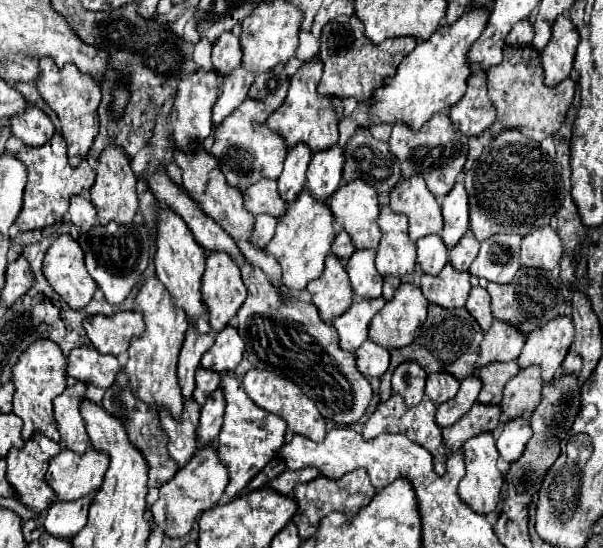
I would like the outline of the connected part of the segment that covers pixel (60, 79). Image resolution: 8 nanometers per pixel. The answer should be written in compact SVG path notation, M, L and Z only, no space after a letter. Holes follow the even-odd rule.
M49 57L41 59L39 63L39 79L35 81L39 95L45 99L45 103L57 113L61 121L61 135L67 143L67 155L69 163L75 167L81 163L81 159L87 157L89 147L99 133L99 119L97 119L97 107L101 101L101 87L95 83L91 75L81 73L73 63L67 63L67 67L57 67ZM91 87L91 91L87 91Z

